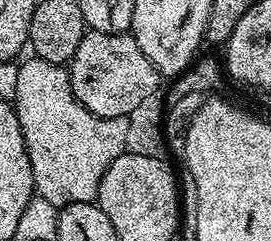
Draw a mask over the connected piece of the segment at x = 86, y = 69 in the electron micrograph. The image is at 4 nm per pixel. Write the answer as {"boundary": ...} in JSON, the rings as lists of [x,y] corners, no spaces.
{"boundary":[[[88,30],[70,63],[72,91],[99,118],[127,118],[146,96],[161,89],[162,75],[146,58],[131,33],[111,34]]]}

